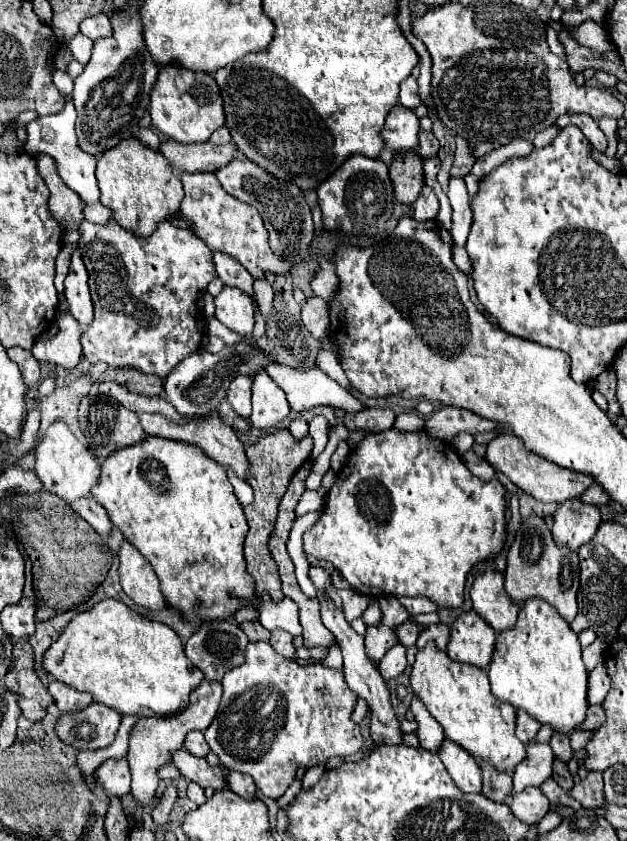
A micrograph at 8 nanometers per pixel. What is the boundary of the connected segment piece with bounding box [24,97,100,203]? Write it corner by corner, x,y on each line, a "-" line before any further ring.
64,97
64,109
60,113
54,113
54,115
48,115
48,117
38,117
38,119
34,119
26,125
28,139
26,139
24,149
32,155
38,155
38,153
52,155
58,163
58,173
62,175
64,183
70,189
74,189
86,203
98,203
100,201
100,189
98,189
98,183
96,183
96,177
94,177
98,159
80,149
76,133
74,133
74,121
76,121
76,111
74,111
72,99

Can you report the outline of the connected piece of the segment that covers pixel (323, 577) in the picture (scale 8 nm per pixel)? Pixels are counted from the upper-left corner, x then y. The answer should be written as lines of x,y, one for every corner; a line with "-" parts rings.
310,567
310,577
312,577
316,589
320,589
320,591
324,591
324,593
326,593
328,587
332,585
330,573
328,573
328,571
322,571
320,567
318,567
318,569
316,569
316,567

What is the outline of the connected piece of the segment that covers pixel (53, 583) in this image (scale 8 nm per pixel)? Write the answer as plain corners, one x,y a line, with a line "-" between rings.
42,491
38,493
38,507
42,507
42,511
38,511
38,523
34,523
34,527
32,523
20,523
20,527
12,527
12,531
18,531
16,539
22,541
24,551
34,563
36,619
44,621
88,601
106,579
112,553
106,541
80,515
70,511
66,501

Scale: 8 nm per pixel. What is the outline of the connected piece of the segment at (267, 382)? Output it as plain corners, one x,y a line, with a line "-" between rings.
256,373
252,383
252,425
268,429
278,425
290,413
284,391
268,377
268,373

